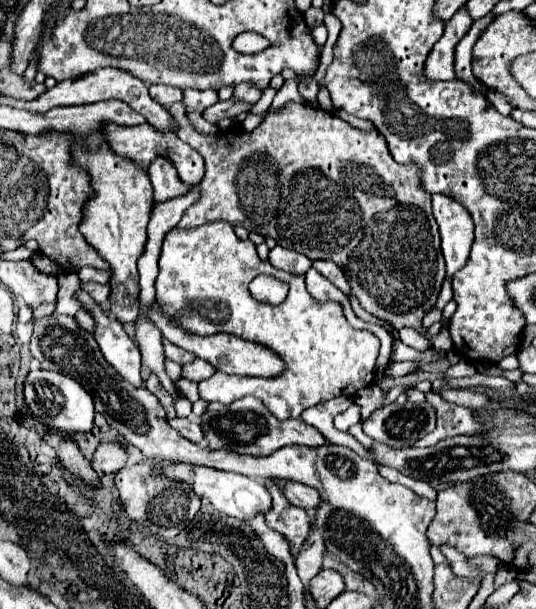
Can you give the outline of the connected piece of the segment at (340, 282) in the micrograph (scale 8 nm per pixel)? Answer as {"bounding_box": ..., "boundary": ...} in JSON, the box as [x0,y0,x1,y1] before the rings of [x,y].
{"bounding_box":[314,260,352,294],"boundary":[[[316,260],[314,262],[314,268],[324,276],[324,278],[328,278],[336,288],[340,288],[344,294],[352,294],[352,290],[350,290],[350,284],[348,284],[348,280],[346,280],[346,276],[344,276],[344,272],[334,264],[334,262],[326,262],[326,260]]]}

